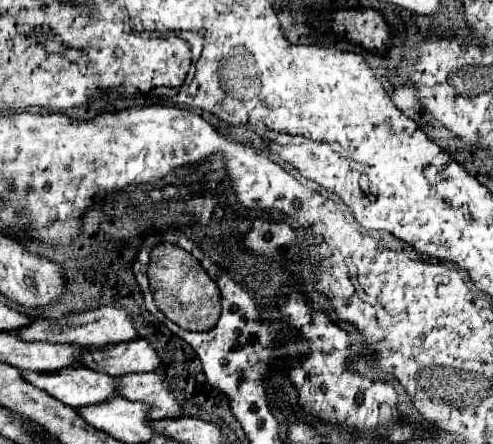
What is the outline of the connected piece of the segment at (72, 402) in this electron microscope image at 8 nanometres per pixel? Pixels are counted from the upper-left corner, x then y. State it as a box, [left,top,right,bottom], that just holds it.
[22,369,118,407]

